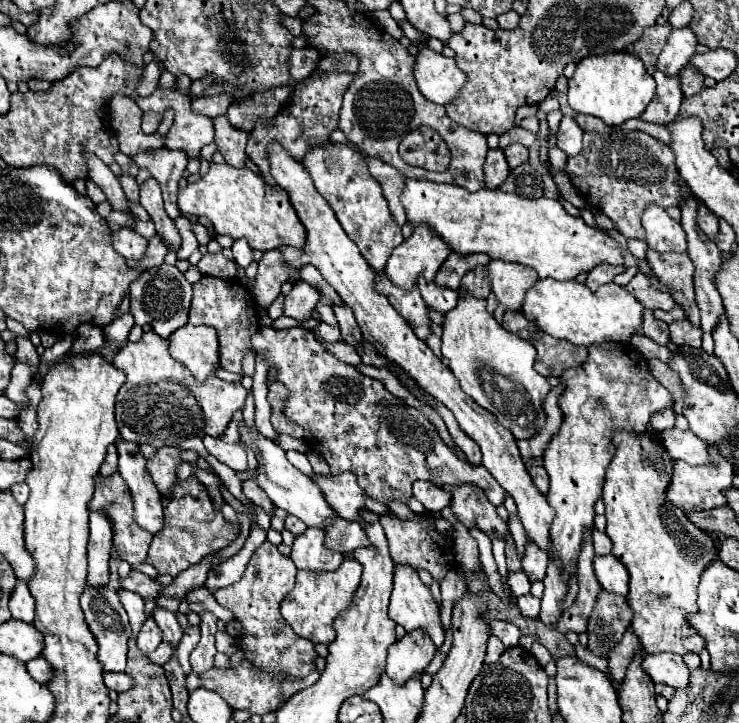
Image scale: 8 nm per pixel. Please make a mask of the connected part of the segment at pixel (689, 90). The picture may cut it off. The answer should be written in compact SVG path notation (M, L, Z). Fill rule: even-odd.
M684 68L680 72L680 88L684 98L690 98L704 88L704 76L694 68Z

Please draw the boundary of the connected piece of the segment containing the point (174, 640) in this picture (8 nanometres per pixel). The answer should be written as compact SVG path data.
M162 608L160 610L156 610L154 614L152 614L152 618L156 620L156 624L160 626L160 630L162 630L162 640L164 642L168 642L174 650L176 650L176 646L180 644L180 638L182 638L182 628L180 628L180 624L178 624L178 620L176 620L176 616L172 614L172 612L164 612Z

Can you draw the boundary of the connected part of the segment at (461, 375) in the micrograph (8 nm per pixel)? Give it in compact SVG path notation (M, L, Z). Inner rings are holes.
M458 294L458 304L444 314L442 322L442 356L448 358L448 366L458 378L462 390L482 408L492 412L496 420L504 428L508 428L516 440L522 438L532 438L540 432L544 426L546 414L544 414L544 398L550 392L550 384L544 376L540 376L534 370L534 360L536 360L536 348L532 348L530 342L508 334L496 320L494 316L486 310L486 300L476 298L472 294Z

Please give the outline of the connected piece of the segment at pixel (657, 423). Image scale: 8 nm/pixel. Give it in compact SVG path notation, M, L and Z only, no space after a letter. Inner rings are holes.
M666 408L664 412L652 416L650 426L654 430L668 430L668 428L672 428L674 426L674 410L672 408Z

